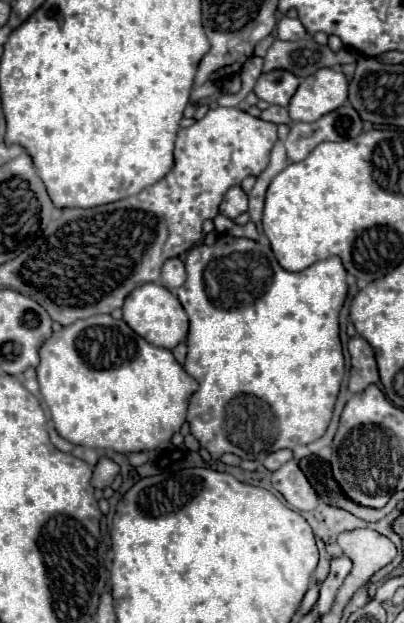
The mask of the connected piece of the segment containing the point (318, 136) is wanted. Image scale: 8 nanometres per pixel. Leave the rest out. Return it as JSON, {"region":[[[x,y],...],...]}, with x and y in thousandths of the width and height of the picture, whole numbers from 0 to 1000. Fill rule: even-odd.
{"region":[[[851,167],[772,199],[728,196],[703,234],[723,260],[748,260],[792,228],[842,228],[881,222],[886,215],[896,215],[891,183],[871,173],[871,167]]]}

